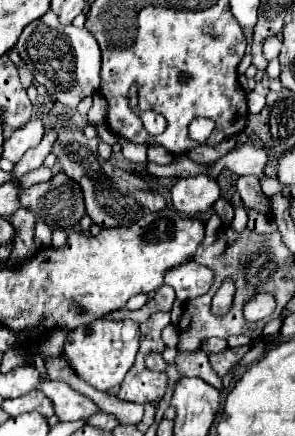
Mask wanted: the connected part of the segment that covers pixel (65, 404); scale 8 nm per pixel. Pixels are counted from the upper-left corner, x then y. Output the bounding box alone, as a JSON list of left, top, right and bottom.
[38,380,100,420]

